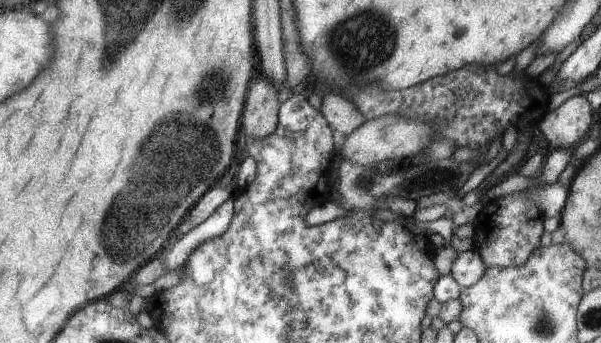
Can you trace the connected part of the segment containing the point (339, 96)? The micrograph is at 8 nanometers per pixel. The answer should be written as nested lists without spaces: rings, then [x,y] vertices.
[[[342,92],[326,94],[320,106],[326,122],[345,137],[364,124],[364,115],[358,107]]]

